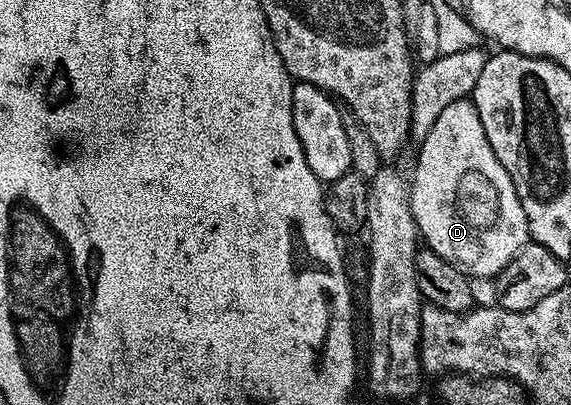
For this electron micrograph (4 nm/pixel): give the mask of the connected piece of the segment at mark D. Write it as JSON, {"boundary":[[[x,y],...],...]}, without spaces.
{"boundary":[[[470,99],[458,100],[453,102],[453,106],[448,106],[437,118],[437,122],[433,122],[433,130],[429,130],[429,134],[418,145],[419,161],[415,164],[415,180],[410,181],[411,185],[411,209],[413,210],[413,218],[418,235],[421,237],[428,249],[436,252],[441,258],[445,258],[449,263],[454,264],[456,268],[462,270],[468,277],[476,276],[496,277],[504,266],[518,254],[520,248],[524,248],[529,240],[529,226],[523,211],[519,208],[519,199],[517,198],[517,190],[511,187],[511,179],[505,170],[505,166],[501,166],[501,162],[497,162],[497,154],[493,154],[493,146],[489,146],[489,138],[485,138],[485,126],[481,126],[481,118],[477,114],[477,110],[473,107]]]}

